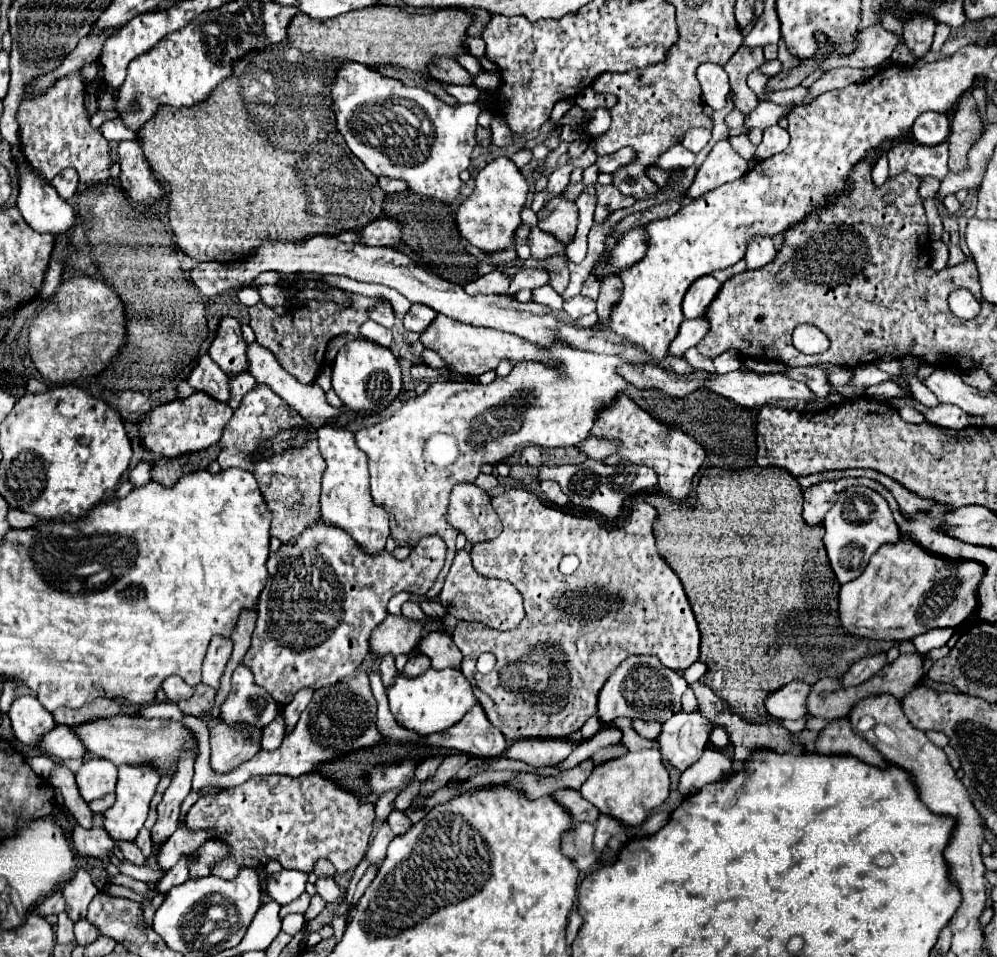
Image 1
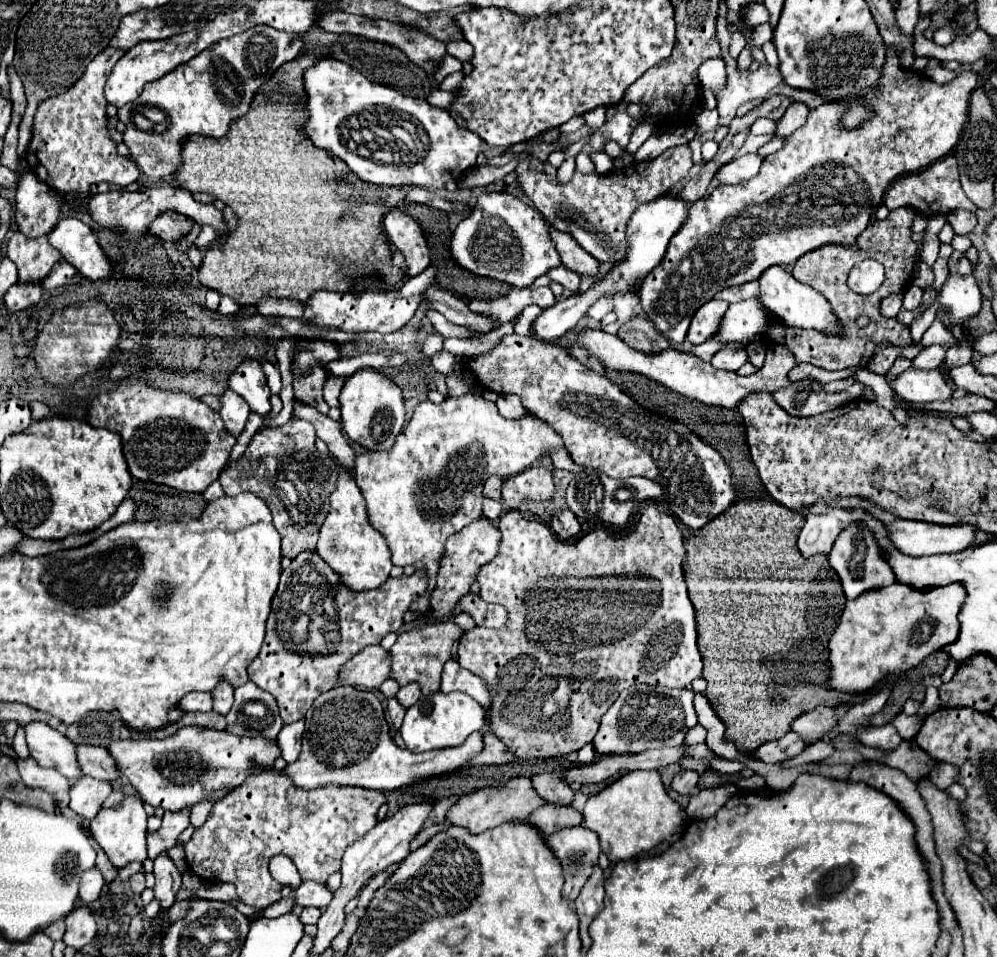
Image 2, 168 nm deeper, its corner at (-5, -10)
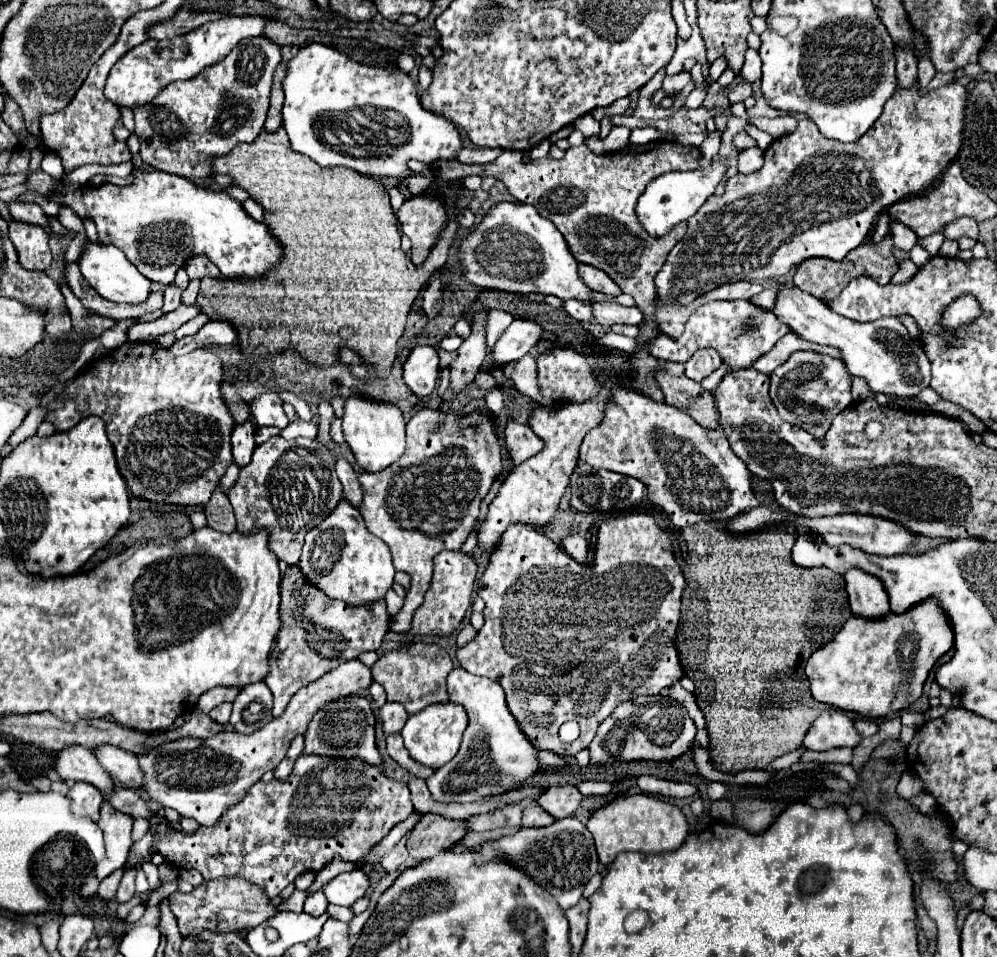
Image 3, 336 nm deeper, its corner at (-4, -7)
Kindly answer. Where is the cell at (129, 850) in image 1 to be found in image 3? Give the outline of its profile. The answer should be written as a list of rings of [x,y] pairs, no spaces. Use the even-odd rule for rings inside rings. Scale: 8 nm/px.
[[[126,870],[124,872],[124,878],[120,882],[120,888],[116,892],[116,900],[122,904],[122,902],[128,902],[132,896],[134,896],[134,878],[136,878],[136,870]]]

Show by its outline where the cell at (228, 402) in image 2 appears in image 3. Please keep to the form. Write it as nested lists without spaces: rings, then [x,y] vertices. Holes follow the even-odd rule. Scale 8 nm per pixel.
[[[252,422],[246,424],[236,424],[234,432],[232,432],[232,456],[234,456],[234,464],[244,468],[246,464],[250,464],[250,456],[254,452],[254,426]]]

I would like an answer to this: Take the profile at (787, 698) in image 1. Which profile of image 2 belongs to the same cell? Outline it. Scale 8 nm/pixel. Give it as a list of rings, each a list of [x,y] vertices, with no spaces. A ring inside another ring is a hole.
[[[819,705],[813,711],[799,715],[799,719],[795,719],[795,723],[791,723],[791,729],[795,733],[799,733],[807,745],[811,745],[811,743],[819,741],[821,735],[831,731],[835,725],[837,725],[837,721],[833,717],[833,709]]]

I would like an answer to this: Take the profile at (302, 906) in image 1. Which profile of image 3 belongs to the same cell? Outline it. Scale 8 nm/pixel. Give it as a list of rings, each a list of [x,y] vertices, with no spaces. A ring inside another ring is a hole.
[[[314,892],[306,898],[304,902],[304,910],[310,914],[310,916],[322,916],[328,908],[328,900],[326,896],[322,896],[322,892]]]

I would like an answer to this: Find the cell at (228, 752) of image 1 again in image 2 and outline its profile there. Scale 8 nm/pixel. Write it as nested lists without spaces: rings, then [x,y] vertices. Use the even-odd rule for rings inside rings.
[[[195,803],[195,807],[191,809],[191,823],[195,827],[201,827],[205,823],[211,807],[213,807],[213,803]]]

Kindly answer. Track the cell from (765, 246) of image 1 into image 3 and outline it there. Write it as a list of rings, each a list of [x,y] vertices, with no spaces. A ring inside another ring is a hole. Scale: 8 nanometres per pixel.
[[[778,286],[778,302],[774,306],[776,316],[788,324],[798,336],[808,342],[834,346],[840,350],[840,358],[848,374],[864,378],[872,392],[884,392],[888,396],[916,396],[922,388],[930,384],[930,360],[926,358],[918,340],[914,340],[906,326],[898,318],[878,318],[874,322],[852,322],[844,316],[836,316],[822,300],[812,294],[802,292],[796,286]],[[912,362],[918,364],[918,370],[904,372]]]

